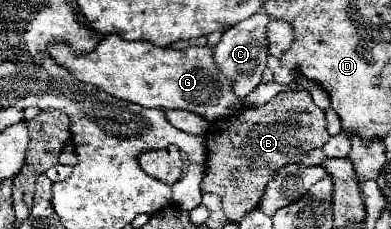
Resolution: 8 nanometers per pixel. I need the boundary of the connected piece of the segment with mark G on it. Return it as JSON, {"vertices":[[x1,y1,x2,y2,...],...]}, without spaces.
{"vertices":[[108,35,104,37,98,47,82,57,74,57,74,53,64,45,50,45,50,55,64,65,78,81,82,83,90,83,96,85,100,89,104,89,106,93,114,95,116,99,122,101,132,101,138,103,142,107,156,107,156,109,184,109,184,111,192,111,208,121,216,121,226,117,232,109,240,107,242,101,238,97,234,97,234,91,230,89,230,81,228,77,222,77,222,71,218,69,214,55,212,55,212,47,188,47,182,51,174,51,174,49,164,49,164,47,156,47,150,41,126,41,118,35]]}

